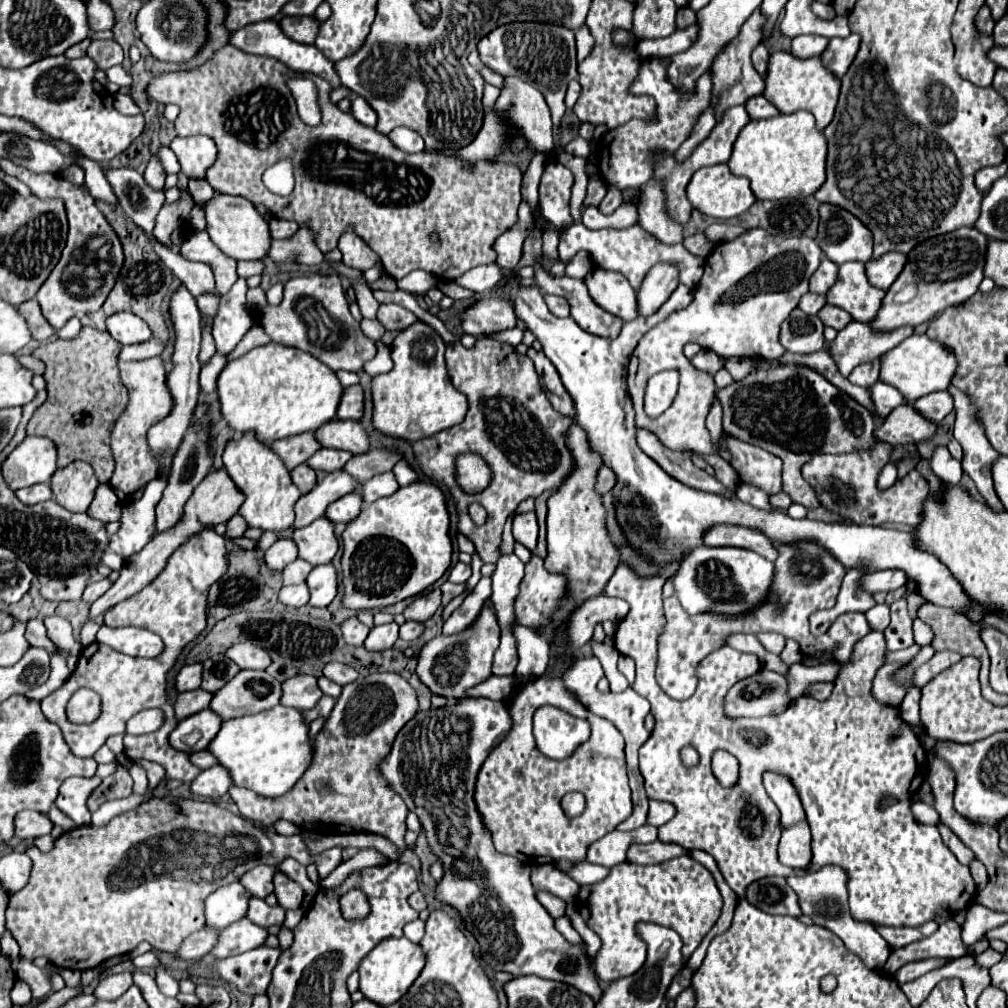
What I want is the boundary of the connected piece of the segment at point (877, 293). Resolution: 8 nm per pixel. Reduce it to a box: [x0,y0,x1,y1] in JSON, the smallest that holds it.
[827,263,885,321]

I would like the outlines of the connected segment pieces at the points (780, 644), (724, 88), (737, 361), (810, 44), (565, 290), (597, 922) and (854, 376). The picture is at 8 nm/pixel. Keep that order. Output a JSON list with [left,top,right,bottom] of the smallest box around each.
[[757,633,785,653],[711,9,765,121],[725,357,757,381],[791,35,829,59],[535,261,623,339],[585,855,721,983],[849,359,879,387]]

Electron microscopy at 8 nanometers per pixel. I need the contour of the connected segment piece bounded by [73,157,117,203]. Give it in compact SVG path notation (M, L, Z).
M79 157L79 161L73 161L73 165L79 165L79 167L83 167L85 172L87 172L86 187L88 191L91 191L91 195L95 199L105 199L107 203L117 201L115 199L115 193L113 193L113 189L109 185L109 181L103 177L103 171L101 171L101 165L99 163L95 163L91 159Z

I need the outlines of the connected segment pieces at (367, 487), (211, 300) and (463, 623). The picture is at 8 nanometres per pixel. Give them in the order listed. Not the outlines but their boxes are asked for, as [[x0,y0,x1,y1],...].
[[361,471,399,503],[197,295,219,319],[443,577,491,635]]

